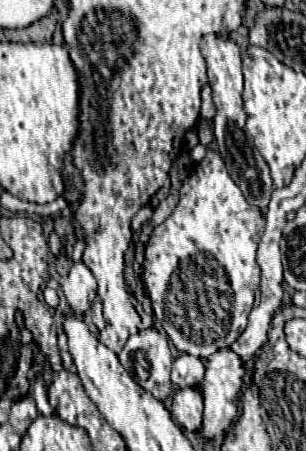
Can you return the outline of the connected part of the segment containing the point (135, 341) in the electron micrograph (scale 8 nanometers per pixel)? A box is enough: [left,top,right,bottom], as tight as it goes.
[119,329,173,401]

